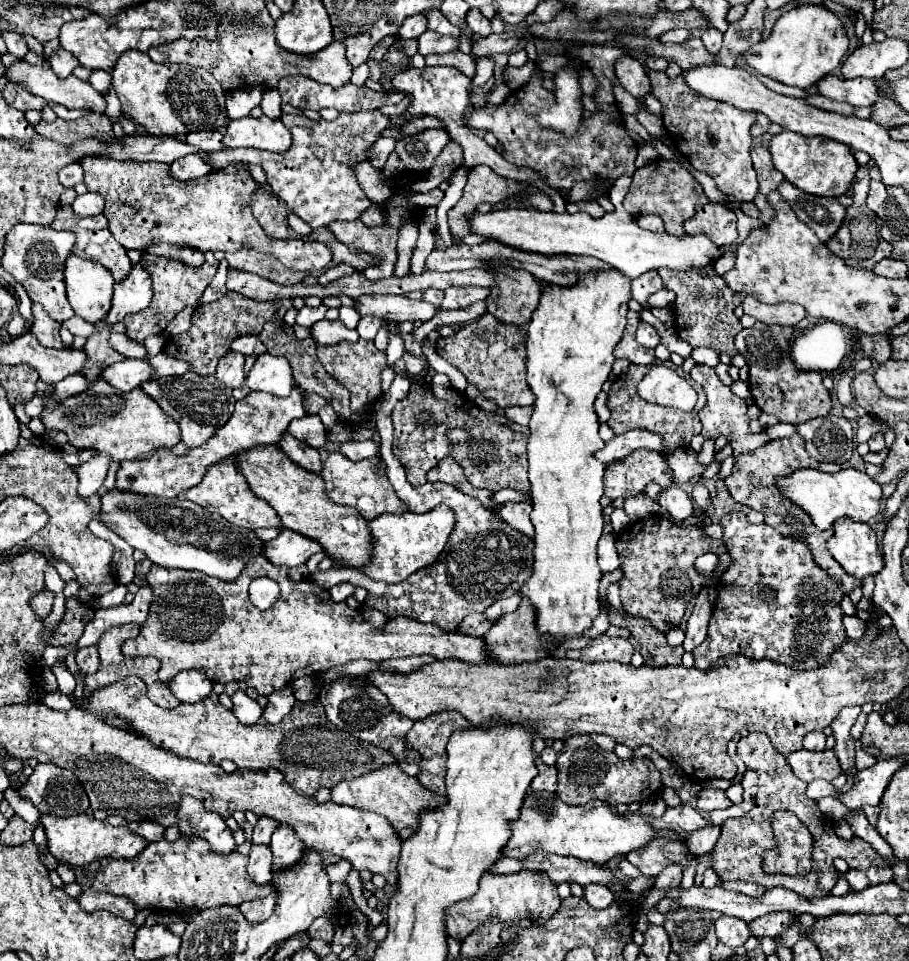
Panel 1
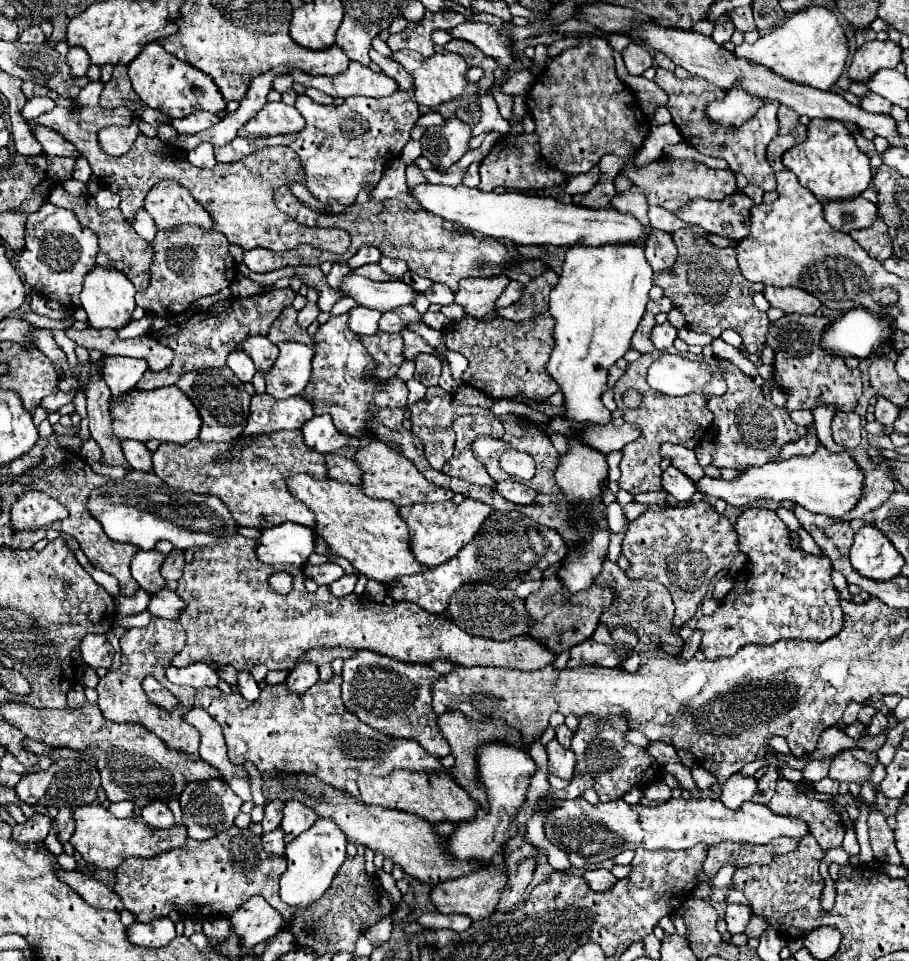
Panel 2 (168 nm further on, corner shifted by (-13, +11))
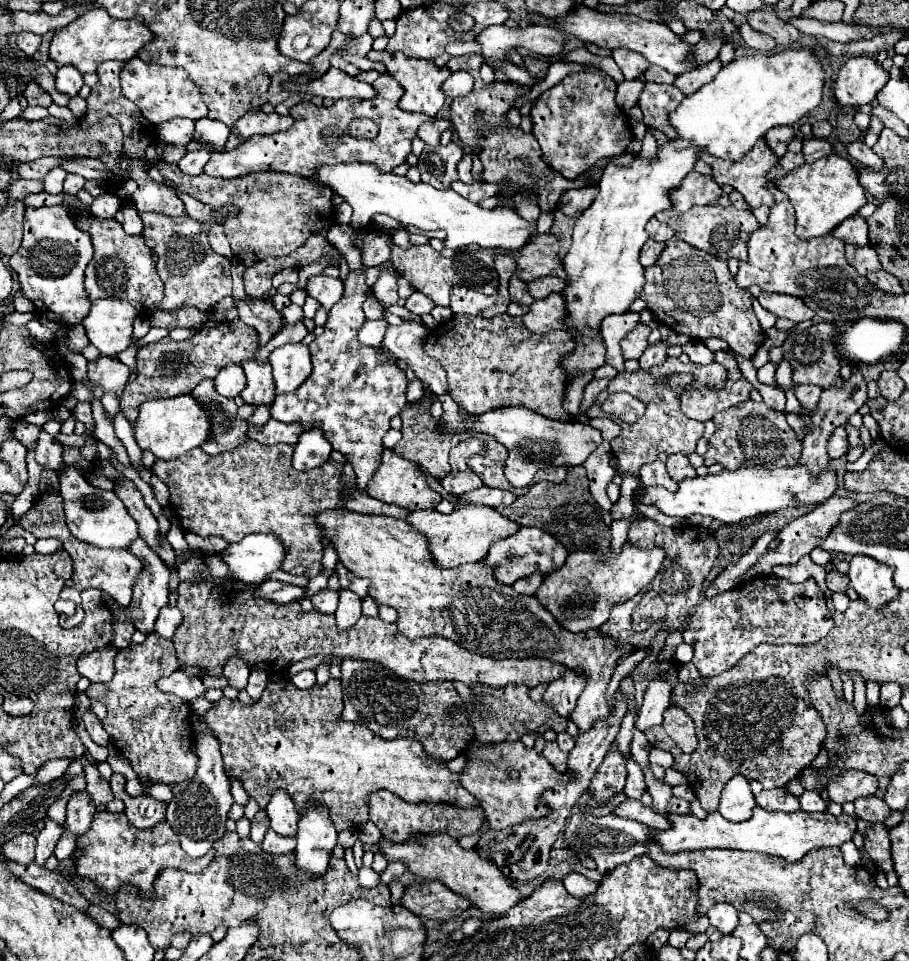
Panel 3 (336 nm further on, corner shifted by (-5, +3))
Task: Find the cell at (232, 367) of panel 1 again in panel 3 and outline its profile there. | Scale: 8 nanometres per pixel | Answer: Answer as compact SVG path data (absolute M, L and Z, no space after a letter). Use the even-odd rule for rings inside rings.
M228 365L224 367L218 377L214 379L214 387L220 395L224 397L236 397L242 393L244 389L244 383L246 383L246 377L244 377L244 371L240 365Z

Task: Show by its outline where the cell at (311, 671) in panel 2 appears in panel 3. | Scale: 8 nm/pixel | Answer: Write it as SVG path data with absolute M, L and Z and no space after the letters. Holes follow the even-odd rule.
M300 671L292 677L292 683L298 689L310 689L310 687L316 685L316 675L314 675L314 671Z

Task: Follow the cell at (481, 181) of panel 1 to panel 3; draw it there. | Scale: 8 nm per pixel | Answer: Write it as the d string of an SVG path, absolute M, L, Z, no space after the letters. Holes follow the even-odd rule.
M464 55L464 57L450 57L448 69L450 71L468 71L474 77L474 89L464 95L456 97L450 105L452 115L450 121L454 123L454 133L466 147L478 147L480 161L484 165L484 181L486 183L500 183L502 179L510 179L510 187L532 187L538 193L542 213L554 213L558 199L568 189L580 189L590 185L590 175L580 175L578 179L564 179L560 173L552 171L540 157L540 145L532 133L524 133L520 127L508 123L506 113L516 103L518 97L530 93L530 87L522 87L516 83L484 83L480 77L482 55ZM476 117L482 119L482 127L476 127Z

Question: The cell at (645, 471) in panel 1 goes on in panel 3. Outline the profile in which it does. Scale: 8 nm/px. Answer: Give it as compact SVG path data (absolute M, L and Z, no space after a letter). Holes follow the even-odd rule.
M670 455L668 463L666 463L666 469L670 473L670 477L674 481L682 481L682 479L688 479L688 477L696 477L696 471L694 467L688 463L688 457L684 455Z

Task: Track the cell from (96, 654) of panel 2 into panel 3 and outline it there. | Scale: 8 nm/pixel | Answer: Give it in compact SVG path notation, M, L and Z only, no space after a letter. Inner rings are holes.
M106 647L100 651L86 653L78 659L78 673L90 683L106 683L114 677L114 657L118 649Z

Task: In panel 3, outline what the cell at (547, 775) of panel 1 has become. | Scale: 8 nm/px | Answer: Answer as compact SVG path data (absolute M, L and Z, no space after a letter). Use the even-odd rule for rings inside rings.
M548 741L546 745L544 745L544 751L542 751L542 755L552 763L552 767L556 769L556 771L560 771L560 773L564 773L568 767L566 767L566 761L568 761L568 753L564 753L564 751L560 751L558 749L558 743L556 741Z

